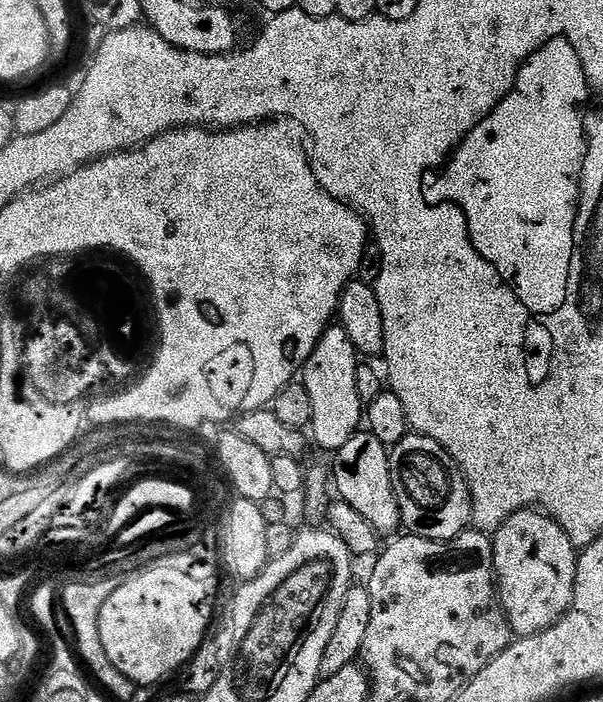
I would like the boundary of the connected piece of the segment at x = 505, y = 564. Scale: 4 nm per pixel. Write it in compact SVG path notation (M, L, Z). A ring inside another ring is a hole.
M543 511L514 512L495 529L491 567L494 569L494 579L498 585L500 607L508 615L508 625L517 637L535 636L537 632L545 632L572 607L572 597L576 595L577 559L577 549L573 548L562 526Z

